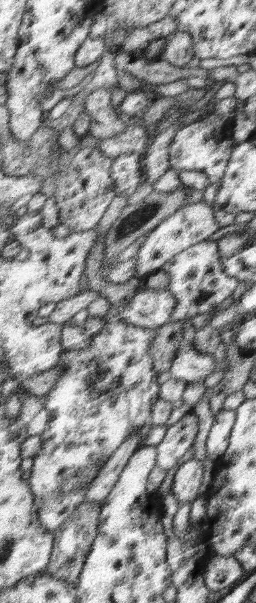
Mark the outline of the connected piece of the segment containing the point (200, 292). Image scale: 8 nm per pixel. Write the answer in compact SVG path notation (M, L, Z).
M205 240L199 242L182 251L176 258L167 262L163 269L171 276L172 282L168 286L168 292L172 292L178 300L174 316L170 319L170 324L180 322L185 319L192 319L195 316L216 312L222 302L226 302L238 290L237 279L227 274L227 266L222 260L219 241Z

